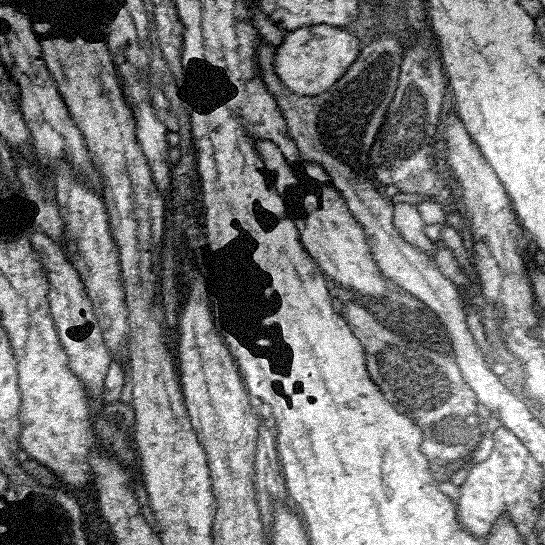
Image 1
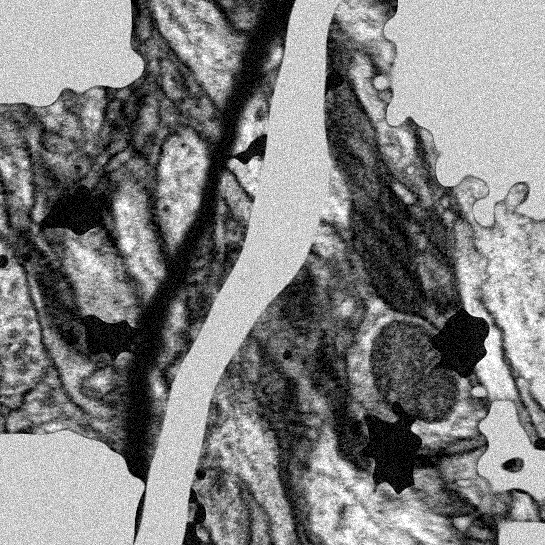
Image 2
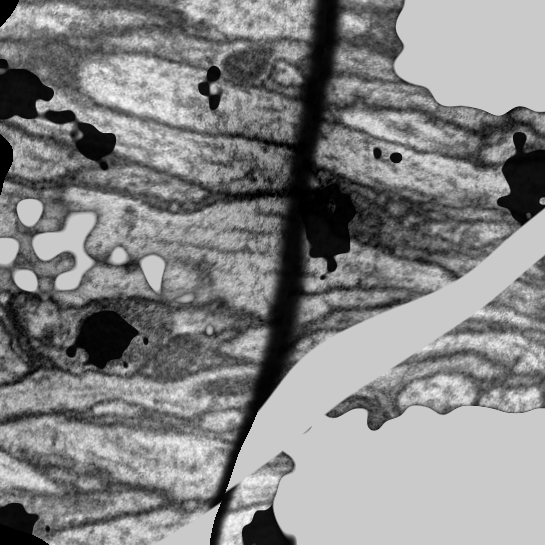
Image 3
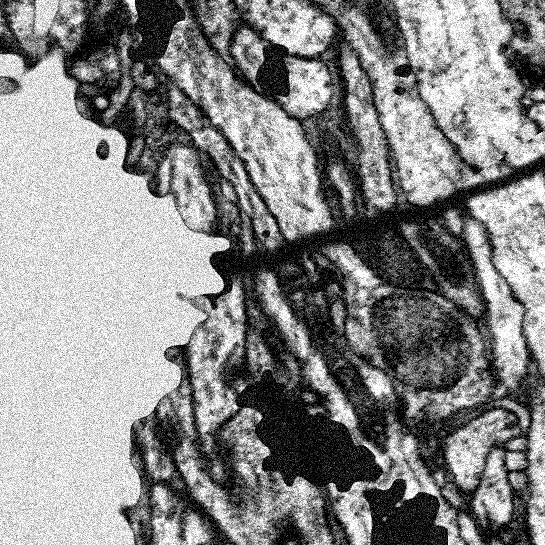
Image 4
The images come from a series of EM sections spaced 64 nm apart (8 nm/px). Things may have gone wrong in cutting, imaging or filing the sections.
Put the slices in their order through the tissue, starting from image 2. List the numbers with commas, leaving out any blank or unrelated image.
2, 4, 3, 1

